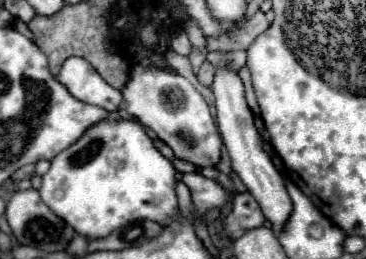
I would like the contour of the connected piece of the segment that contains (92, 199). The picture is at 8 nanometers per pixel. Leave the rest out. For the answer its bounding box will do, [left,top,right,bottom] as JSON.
[39,119,179,241]

